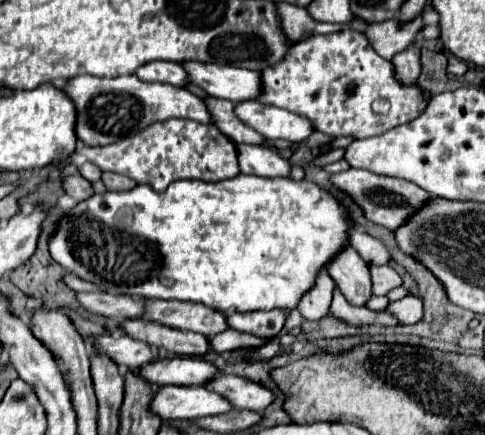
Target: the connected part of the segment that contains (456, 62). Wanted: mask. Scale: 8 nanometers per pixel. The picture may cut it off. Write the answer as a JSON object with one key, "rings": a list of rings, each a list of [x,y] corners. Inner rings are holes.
{"rings":[[[449,57],[449,67],[447,67],[447,71],[449,71],[451,75],[461,77],[461,75],[467,73],[467,63],[465,63],[463,59],[459,59],[459,57]]]}

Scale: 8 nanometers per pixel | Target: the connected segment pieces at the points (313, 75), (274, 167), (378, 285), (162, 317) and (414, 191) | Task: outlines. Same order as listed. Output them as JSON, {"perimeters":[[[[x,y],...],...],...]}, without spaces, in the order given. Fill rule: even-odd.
{"perimeters":[[[[343,29],[331,35],[313,35],[293,45],[285,61],[263,69],[261,75],[261,103],[305,115],[313,121],[315,129],[333,137],[375,137],[401,123],[413,121],[427,107],[425,93],[415,85],[407,87],[397,83],[391,61],[379,57],[371,49],[365,33],[355,29]]],[[[239,145],[237,151],[241,173],[259,177],[289,177],[291,165],[277,151],[257,145]]],[[[371,267],[371,279],[373,279],[373,293],[375,295],[387,295],[391,289],[401,287],[403,279],[393,267]]],[[[145,301],[145,317],[167,327],[195,331],[207,337],[227,329],[225,313],[187,301]]],[[[349,169],[349,171],[333,175],[331,179],[339,189],[343,189],[345,193],[349,193],[355,199],[355,203],[365,211],[365,217],[369,221],[383,225],[391,231],[399,229],[399,225],[403,225],[403,221],[407,221],[407,217],[411,217],[413,213],[423,209],[423,205],[431,199],[431,193],[423,191],[421,187],[417,187],[411,181],[395,179],[395,177],[387,177],[387,175],[375,175],[365,169]]]]}

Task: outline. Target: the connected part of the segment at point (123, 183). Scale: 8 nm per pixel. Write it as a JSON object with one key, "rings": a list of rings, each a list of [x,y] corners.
{"rings":[[[103,173],[103,183],[107,185],[109,191],[127,191],[137,185],[133,179],[127,179],[119,173]]]}

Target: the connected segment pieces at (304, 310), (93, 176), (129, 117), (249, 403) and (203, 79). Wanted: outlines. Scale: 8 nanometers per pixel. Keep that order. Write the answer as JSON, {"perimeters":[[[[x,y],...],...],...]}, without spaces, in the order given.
{"perimeters":[[[[323,271],[317,277],[315,287],[309,293],[305,293],[303,299],[299,301],[297,309],[301,311],[303,319],[307,319],[307,321],[323,319],[329,313],[329,305],[331,305],[331,299],[333,299],[333,289],[335,289],[333,279],[329,277],[327,271]]],[[[87,161],[87,163],[83,163],[83,165],[79,167],[79,173],[81,173],[87,181],[93,183],[93,181],[99,181],[99,179],[101,179],[101,173],[103,173],[103,171],[101,171],[95,163],[89,163],[89,161]]],[[[79,75],[73,77],[69,81],[69,85],[65,87],[65,93],[71,97],[71,101],[77,107],[77,137],[87,143],[87,145],[109,145],[115,143],[119,139],[131,133],[137,133],[141,129],[145,129],[151,123],[157,121],[167,121],[171,117],[177,119],[195,119],[195,121],[203,121],[203,123],[213,123],[213,117],[205,105],[205,101],[197,95],[193,95],[191,91],[183,89],[183,87],[173,87],[169,83],[147,83],[141,81],[137,75],[123,75],[123,77],[93,77],[93,75]]],[[[219,375],[205,387],[227,397],[237,409],[249,409],[261,413],[275,401],[275,393],[271,389],[237,375]]],[[[183,63],[191,83],[205,89],[209,95],[229,99],[233,103],[259,97],[259,71],[249,71],[231,65],[215,63]]]]}

